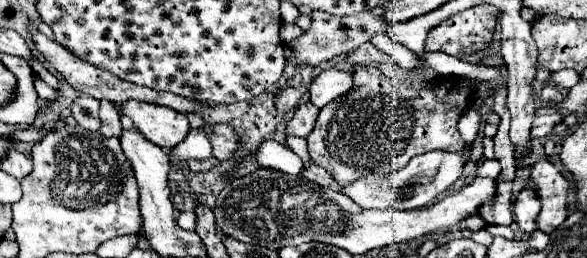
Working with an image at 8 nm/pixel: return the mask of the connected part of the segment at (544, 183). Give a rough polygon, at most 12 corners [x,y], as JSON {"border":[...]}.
{"border":[[548,159],[530,177],[542,201],[538,229],[552,233],[568,217],[570,183]]}

